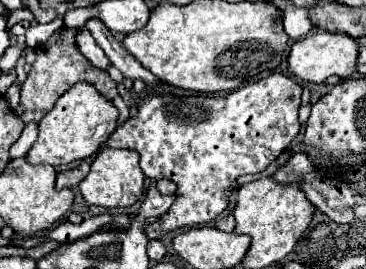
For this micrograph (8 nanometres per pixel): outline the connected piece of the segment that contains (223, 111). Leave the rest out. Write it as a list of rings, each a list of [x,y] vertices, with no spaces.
[[[270,74],[260,82],[248,84],[236,92],[224,96],[168,96],[168,94],[148,94],[140,100],[136,116],[130,116],[118,130],[110,136],[106,146],[110,148],[130,148],[140,154],[142,172],[150,180],[168,178],[176,182],[176,200],[166,214],[146,226],[148,238],[164,238],[168,232],[178,228],[192,228],[194,224],[206,224],[214,220],[228,208],[230,192],[234,184],[244,174],[258,174],[270,162],[274,162],[300,132],[298,106],[300,106],[302,86],[284,74]]]

